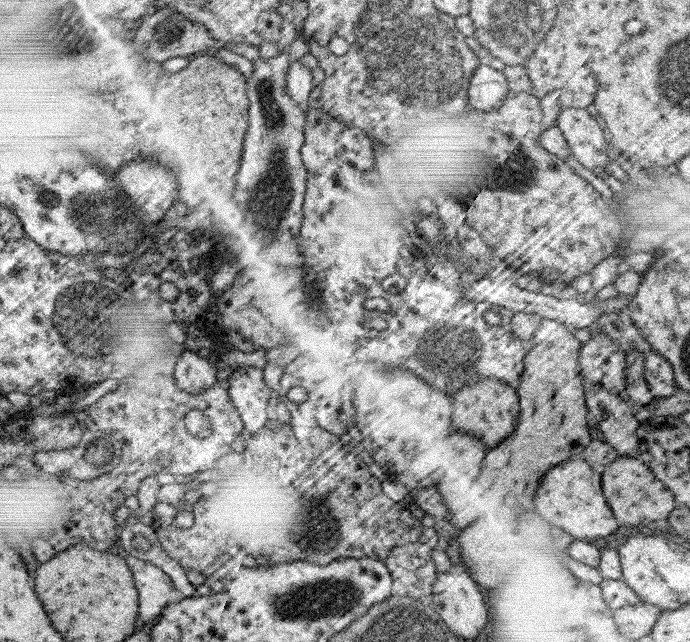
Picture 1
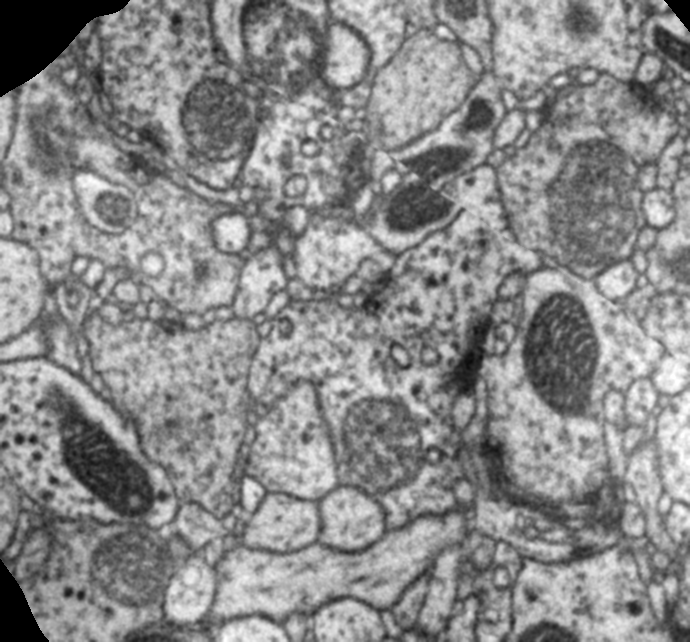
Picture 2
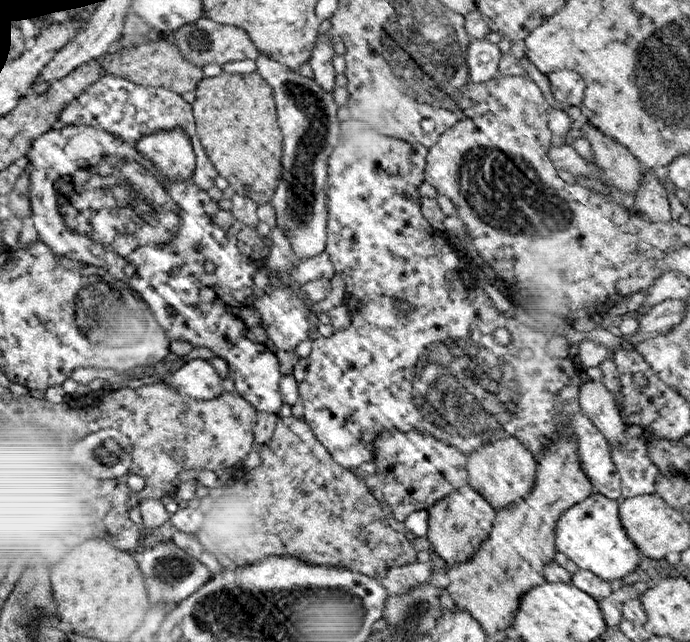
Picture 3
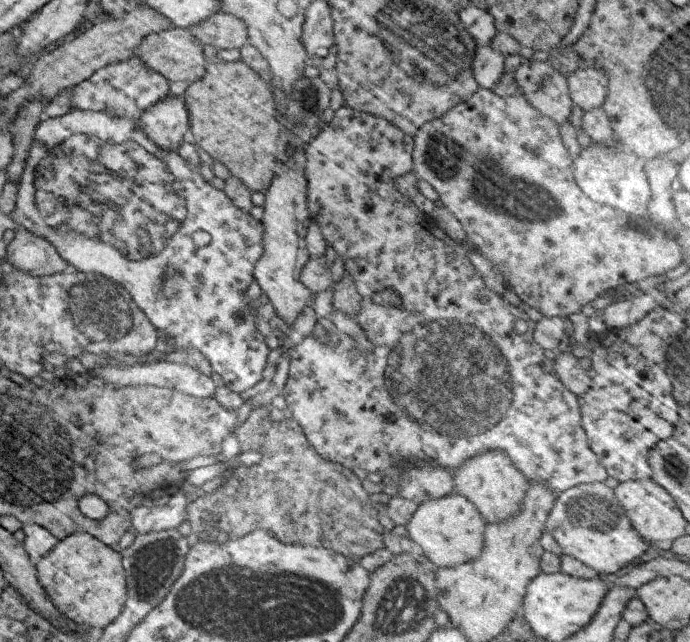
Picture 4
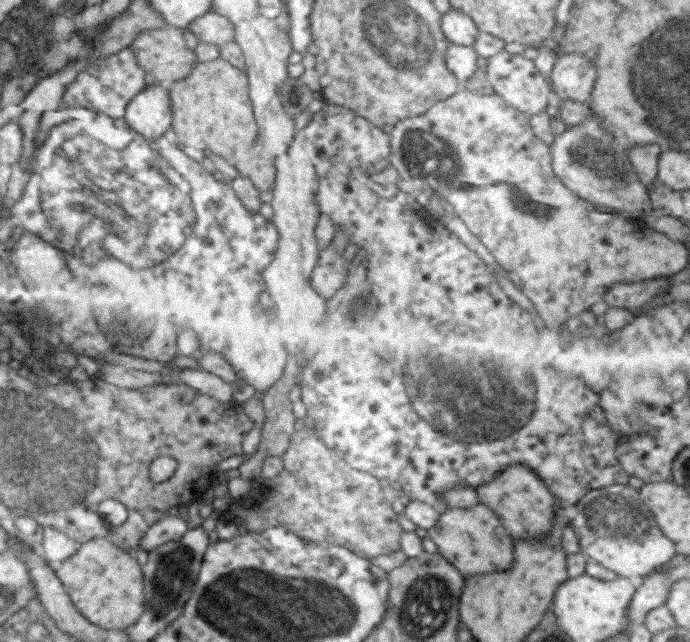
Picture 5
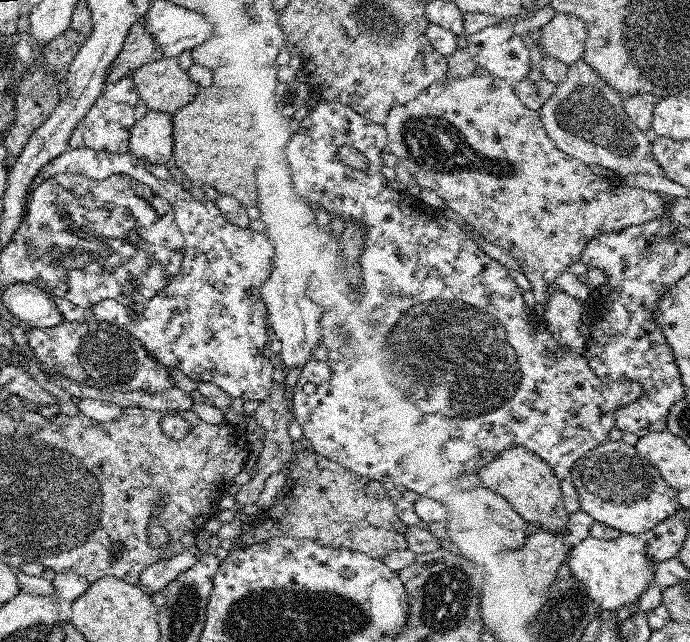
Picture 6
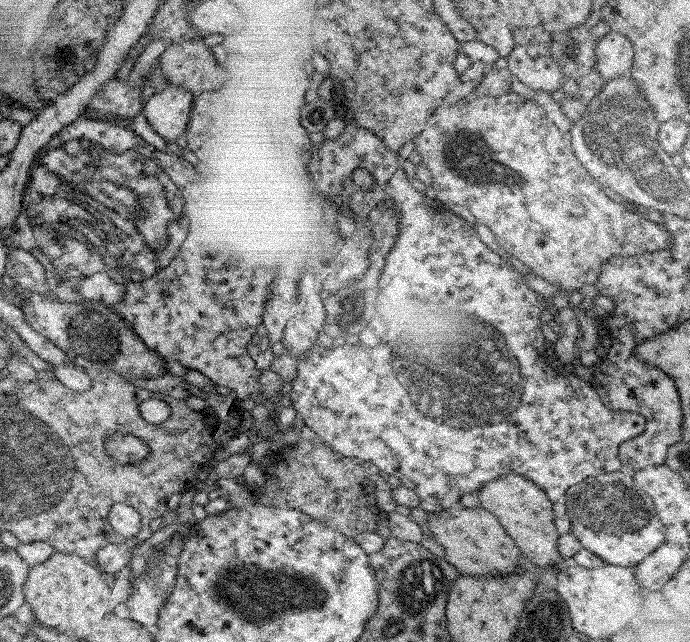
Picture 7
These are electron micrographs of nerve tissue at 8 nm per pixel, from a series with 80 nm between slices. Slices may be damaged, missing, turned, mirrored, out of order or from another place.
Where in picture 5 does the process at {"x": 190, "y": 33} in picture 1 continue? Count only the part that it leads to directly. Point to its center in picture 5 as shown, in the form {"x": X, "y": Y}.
{"x": 214, "y": 29}

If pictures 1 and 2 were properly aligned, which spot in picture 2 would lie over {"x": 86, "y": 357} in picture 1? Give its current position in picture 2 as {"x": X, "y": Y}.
{"x": 185, "y": 137}

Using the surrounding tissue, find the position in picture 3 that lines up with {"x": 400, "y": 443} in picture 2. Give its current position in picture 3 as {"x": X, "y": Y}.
{"x": 473, "y": 372}

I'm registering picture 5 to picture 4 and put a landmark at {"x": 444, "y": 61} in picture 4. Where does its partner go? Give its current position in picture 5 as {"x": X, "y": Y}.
{"x": 423, "y": 58}

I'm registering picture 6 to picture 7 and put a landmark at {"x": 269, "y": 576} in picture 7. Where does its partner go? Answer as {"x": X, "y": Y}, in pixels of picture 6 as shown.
{"x": 297, "y": 604}

